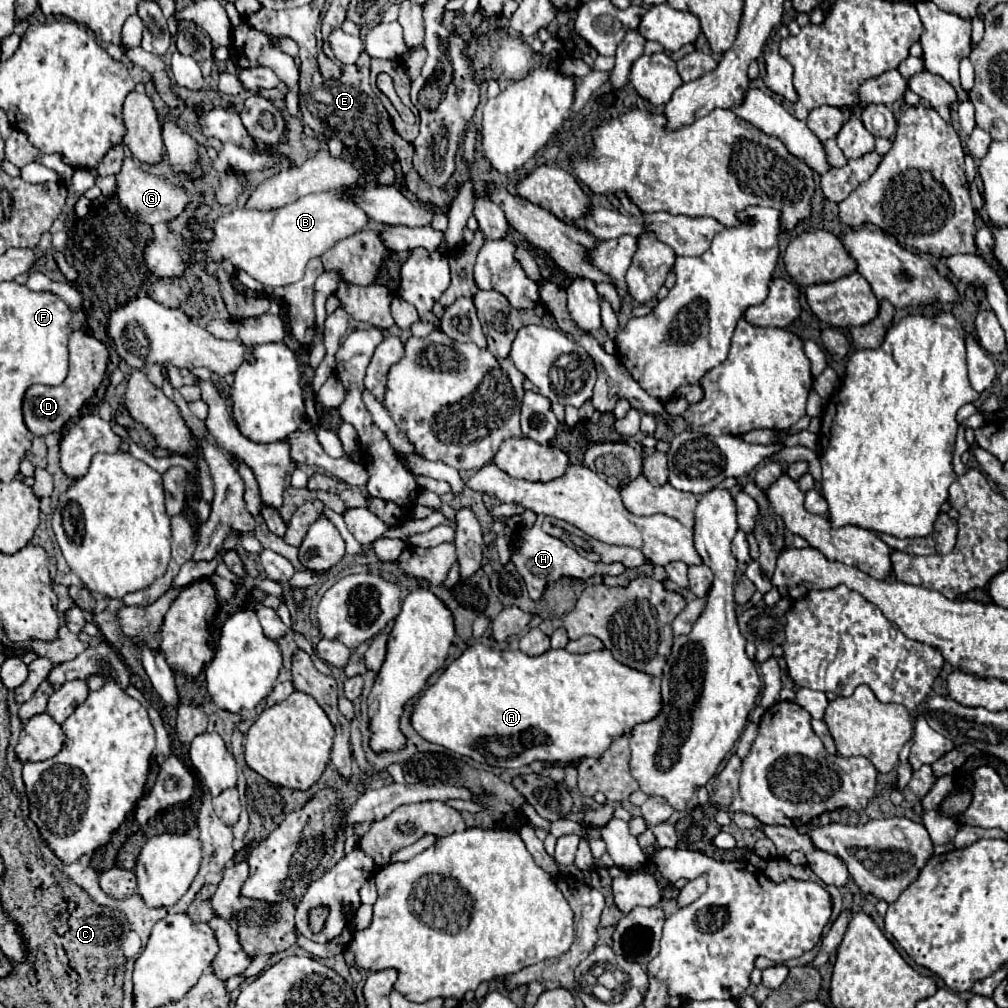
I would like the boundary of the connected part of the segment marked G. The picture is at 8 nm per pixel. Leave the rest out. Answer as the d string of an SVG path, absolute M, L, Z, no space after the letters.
M125 158L123 160L123 168L117 174L117 182L119 182L117 184L117 196L119 196L121 204L125 208L129 208L141 222L151 224L151 226L153 224L159 224L159 222L171 222L191 202L187 188L175 186L167 178L161 178L161 176L155 176L155 174L149 174L149 172L143 172L139 168L139 164L135 164L133 158Z

